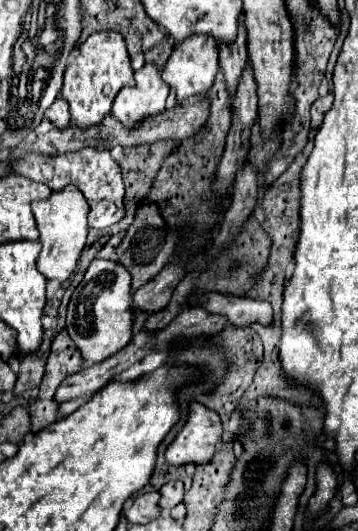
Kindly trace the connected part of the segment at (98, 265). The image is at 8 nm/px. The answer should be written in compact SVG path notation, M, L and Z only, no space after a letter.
M95 258L67 306L67 332L87 362L103 362L131 340L131 276L113 260Z

